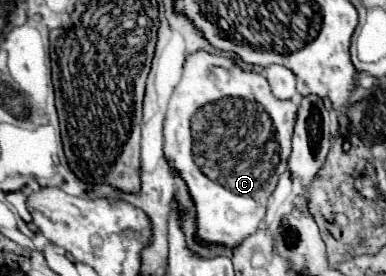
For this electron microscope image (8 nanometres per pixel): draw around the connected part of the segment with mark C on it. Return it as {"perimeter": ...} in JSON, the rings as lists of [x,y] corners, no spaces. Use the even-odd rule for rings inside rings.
{"perimeter":[[[198,51],[186,59],[182,79],[174,89],[166,109],[164,153],[172,167],[188,183],[190,195],[196,203],[196,239],[202,243],[222,243],[226,247],[236,247],[242,239],[260,227],[260,221],[266,213],[266,201],[276,189],[278,177],[286,171],[292,127],[296,121],[296,105],[292,101],[276,99],[264,75],[242,71],[234,63],[228,67],[228,63],[232,61],[222,61],[218,55],[208,55],[204,51]],[[276,135],[282,135],[282,143],[276,139]]]}

